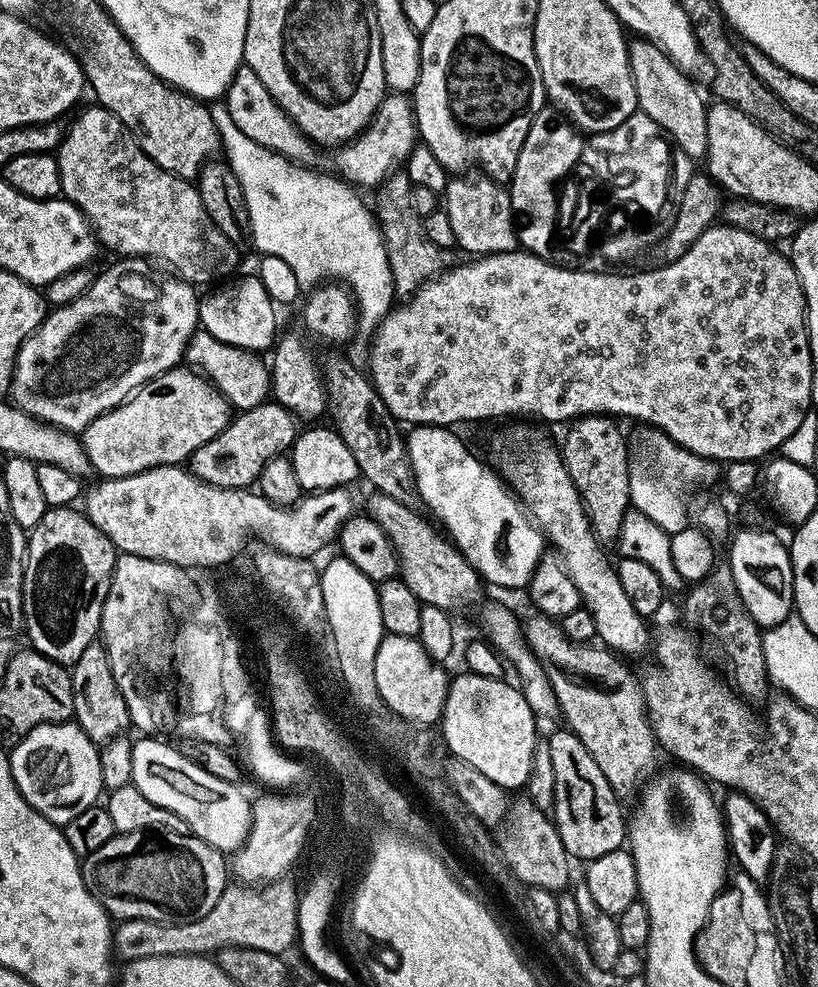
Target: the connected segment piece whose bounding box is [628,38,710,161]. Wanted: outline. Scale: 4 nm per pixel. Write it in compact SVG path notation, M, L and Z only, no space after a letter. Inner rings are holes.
M636 38L628 45L630 66L632 67L634 86L637 87L639 111L653 120L661 133L672 136L672 140L692 160L703 161L708 154L710 134L708 133L709 105L704 105L704 96L695 88L693 77L688 76L658 46L646 39Z

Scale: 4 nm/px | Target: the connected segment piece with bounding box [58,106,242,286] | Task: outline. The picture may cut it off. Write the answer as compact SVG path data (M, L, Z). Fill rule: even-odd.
M91 106L67 129L64 145L58 153L62 170L63 199L69 200L92 223L98 233L101 245L106 244L120 258L139 258L149 262L161 260L179 279L193 286L212 284L224 280L239 269L242 252L234 242L214 224L200 197L200 189L195 183L178 178L162 166L158 166L138 146L138 142L126 130L110 110Z

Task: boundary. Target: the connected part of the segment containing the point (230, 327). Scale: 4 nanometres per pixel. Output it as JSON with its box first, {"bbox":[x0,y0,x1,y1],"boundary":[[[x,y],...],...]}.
{"bbox":[200,277,278,354],"boundary":[[[245,277],[240,283],[204,296],[200,304],[200,324],[216,340],[259,354],[271,351],[278,335],[276,303],[259,277]]]}

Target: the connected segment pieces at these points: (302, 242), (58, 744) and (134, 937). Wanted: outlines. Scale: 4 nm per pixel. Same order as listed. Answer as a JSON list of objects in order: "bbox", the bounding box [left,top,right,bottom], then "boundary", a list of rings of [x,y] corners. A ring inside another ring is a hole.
[{"bbox":[211,102,396,309],"boundary":[[[216,102],[211,105],[214,126],[218,126],[220,141],[225,155],[229,156],[231,168],[241,183],[245,194],[246,206],[249,210],[250,236],[256,239],[257,253],[264,256],[282,258],[290,270],[294,270],[301,289],[315,290],[329,282],[339,282],[347,286],[361,309],[368,308],[375,302],[376,296],[384,292],[384,300],[388,306],[395,305],[396,295],[394,274],[391,273],[390,260],[387,257],[383,234],[377,223],[373,209],[368,208],[355,196],[357,193],[345,181],[335,175],[319,176],[311,167],[293,164],[277,152],[266,150],[266,146],[258,146],[248,135],[242,134],[238,126],[234,126],[234,118],[230,118],[227,103]],[[260,192],[272,192],[269,200],[260,204]]]},{"bbox":[11,724,105,826],"boundary":[[[47,724],[31,732],[22,743],[11,749],[14,782],[26,802],[30,802],[30,806],[38,810],[38,814],[45,816],[51,824],[67,826],[82,814],[86,814],[86,810],[97,807],[105,795],[104,764],[100,761],[100,752],[101,749],[80,729],[79,724]]]},{"bbox":[114,882,300,958],"boundary":[[[289,882],[269,883],[268,892],[248,886],[229,886],[222,894],[222,902],[214,906],[206,918],[190,924],[155,924],[149,920],[124,920],[115,929],[114,948],[131,958],[153,956],[207,956],[218,954],[223,948],[262,950],[272,956],[283,957],[284,952],[298,944],[300,896]]]}]

